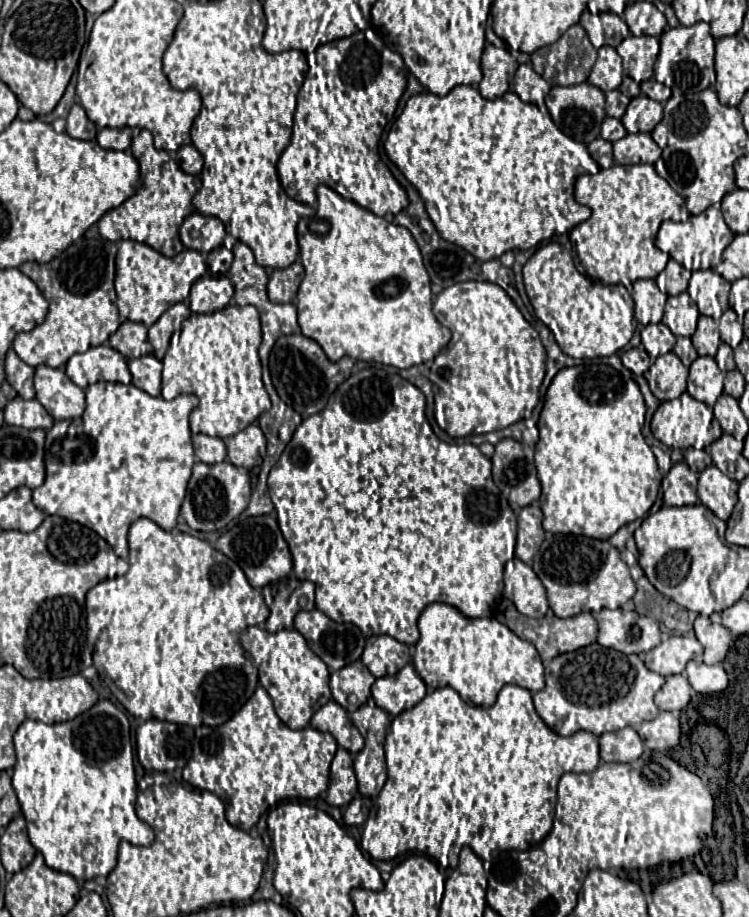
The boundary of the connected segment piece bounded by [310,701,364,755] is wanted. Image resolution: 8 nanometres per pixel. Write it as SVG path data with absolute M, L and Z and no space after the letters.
M328 701L324 707L320 707L310 719L310 725L318 731L326 731L334 735L338 745L352 755L356 755L364 747L364 739L360 731L352 725L346 709L342 709L336 701Z

